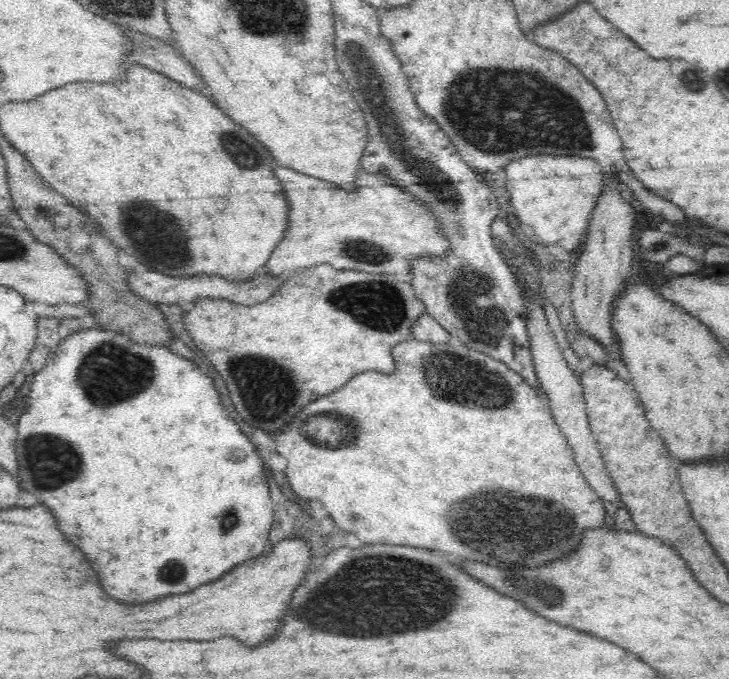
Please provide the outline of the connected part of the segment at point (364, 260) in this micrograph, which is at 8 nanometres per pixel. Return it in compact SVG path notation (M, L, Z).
M284 166L274 172L290 202L290 228L265 266L270 275L284 277L298 268L318 264L332 264L338 270L404 275L412 272L414 258L442 258L450 252L450 241L440 233L436 215L424 202L394 184L384 188L362 186L362 190L348 192Z

